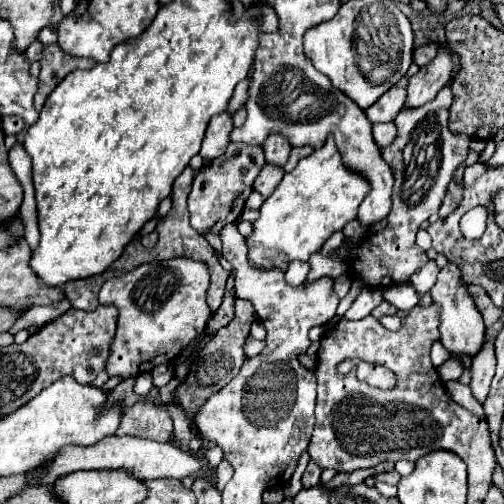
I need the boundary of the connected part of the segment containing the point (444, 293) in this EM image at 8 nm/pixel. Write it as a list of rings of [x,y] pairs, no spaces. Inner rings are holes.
[[[446,264],[440,272],[438,272],[438,280],[436,284],[432,286],[430,290],[432,294],[432,300],[436,304],[440,304],[440,342],[444,344],[444,348],[452,354],[456,354],[458,358],[462,356],[470,356],[474,358],[480,350],[482,350],[482,344],[484,344],[484,334],[486,334],[486,328],[484,328],[484,322],[482,322],[482,316],[480,312],[476,310],[474,306],[474,300],[470,298],[470,294],[466,292],[466,286],[464,282],[460,280],[460,270],[458,266],[454,264]]]

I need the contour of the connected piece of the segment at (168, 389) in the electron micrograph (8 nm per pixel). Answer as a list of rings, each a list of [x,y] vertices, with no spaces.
[[[174,376],[165,387],[162,387],[159,390],[161,401],[163,402],[163,404],[170,405],[174,403],[173,392],[178,386],[178,383],[179,379]]]

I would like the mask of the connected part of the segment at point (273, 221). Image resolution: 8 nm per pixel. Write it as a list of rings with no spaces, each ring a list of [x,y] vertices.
[[[328,140],[320,150],[302,158],[260,206],[254,230],[246,236],[250,264],[260,270],[280,268],[286,272],[288,264],[294,260],[308,262],[308,258],[318,252],[334,232],[342,230],[356,218],[358,206],[368,194],[368,188],[370,184],[366,180],[342,164],[334,140]]]

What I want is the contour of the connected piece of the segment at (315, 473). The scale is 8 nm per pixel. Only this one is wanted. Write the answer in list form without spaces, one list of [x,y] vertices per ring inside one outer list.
[[[310,460],[308,468],[306,468],[304,476],[302,476],[302,488],[314,488],[314,486],[318,486],[320,484],[320,472],[322,472],[322,468],[316,462]]]

